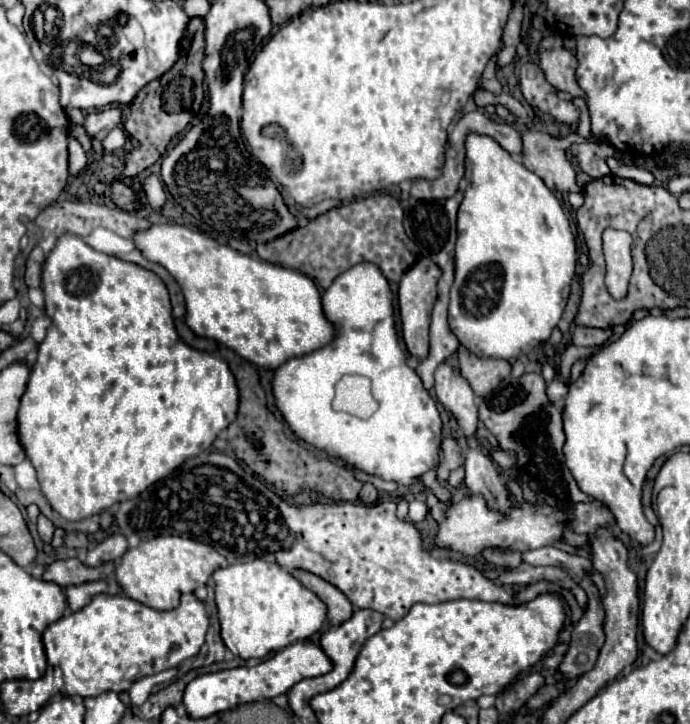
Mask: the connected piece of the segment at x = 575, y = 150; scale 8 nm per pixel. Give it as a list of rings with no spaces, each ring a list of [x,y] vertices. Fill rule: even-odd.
[[[583,141],[571,145],[571,153],[577,157],[579,165],[583,167],[585,173],[589,173],[593,179],[601,179],[611,173],[609,165],[605,163],[607,157],[615,155],[615,149],[607,143],[601,141]]]

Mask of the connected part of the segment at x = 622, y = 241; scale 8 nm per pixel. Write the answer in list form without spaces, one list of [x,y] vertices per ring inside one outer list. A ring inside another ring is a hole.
[[[605,229],[603,253],[607,261],[607,291],[613,299],[621,301],[627,295],[631,279],[631,235],[621,229]]]

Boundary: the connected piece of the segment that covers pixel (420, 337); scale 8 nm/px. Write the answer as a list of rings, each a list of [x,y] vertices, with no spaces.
[[[419,257],[417,263],[413,263],[413,267],[409,267],[409,271],[405,271],[405,275],[399,281],[397,297],[399,297],[399,317],[403,325],[403,341],[407,345],[407,351],[419,359],[425,359],[427,349],[429,349],[427,331],[429,331],[431,309],[437,299],[439,277],[441,277],[441,269],[429,257]]]

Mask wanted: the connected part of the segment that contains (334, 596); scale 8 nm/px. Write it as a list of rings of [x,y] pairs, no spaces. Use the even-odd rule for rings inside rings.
[[[293,571],[293,575],[327,605],[327,609],[329,609],[327,617],[329,617],[331,625],[341,625],[353,617],[351,601],[337,587],[333,587],[331,583],[323,581],[321,577],[317,577],[313,573],[307,573],[307,571]]]

